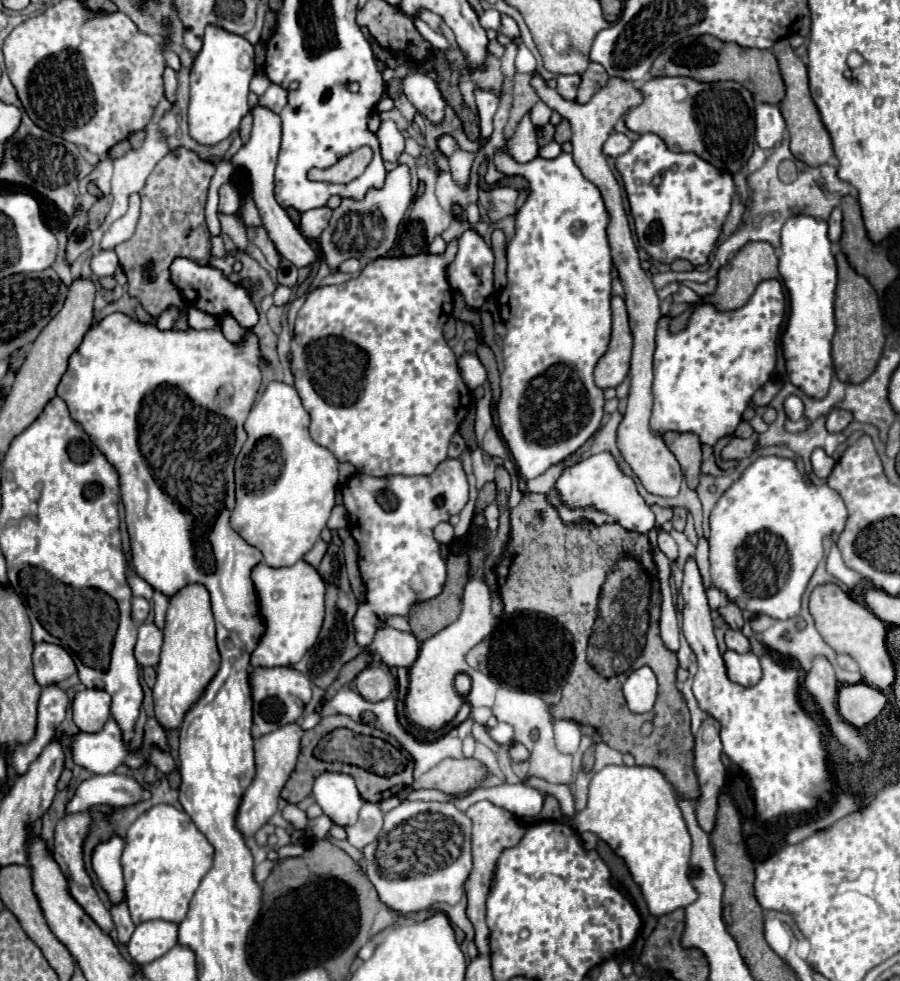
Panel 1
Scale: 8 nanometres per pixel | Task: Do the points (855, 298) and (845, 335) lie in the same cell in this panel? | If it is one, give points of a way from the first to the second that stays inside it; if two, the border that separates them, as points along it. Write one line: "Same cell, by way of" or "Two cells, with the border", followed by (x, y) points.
Same cell, by way of (844, 317)

